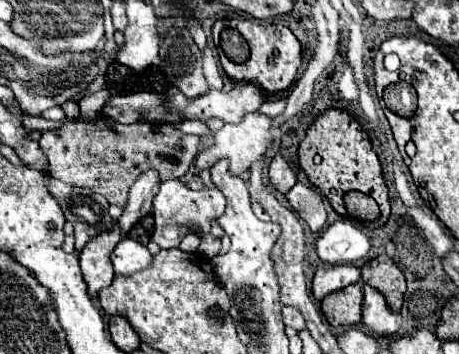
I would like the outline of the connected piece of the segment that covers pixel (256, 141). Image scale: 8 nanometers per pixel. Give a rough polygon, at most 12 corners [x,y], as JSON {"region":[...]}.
{"region":[[252,112],[224,124],[194,158],[196,174],[216,160],[246,172],[268,148],[270,118]]}

